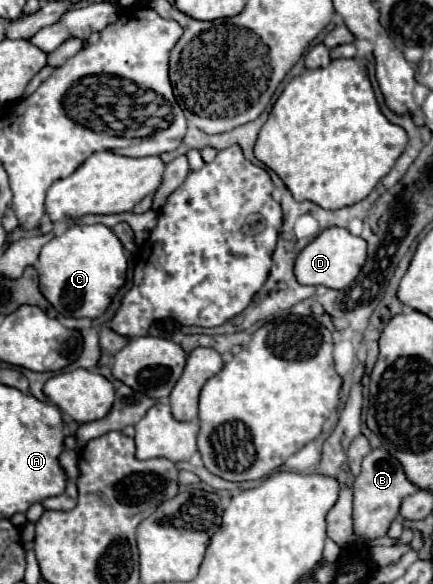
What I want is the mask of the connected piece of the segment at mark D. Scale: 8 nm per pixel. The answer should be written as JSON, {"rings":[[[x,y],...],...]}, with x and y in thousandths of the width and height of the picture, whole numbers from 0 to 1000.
{"rings":[[[760,389],[741,396],[681,443],[681,474],[695,488],[746,488],[760,495],[797,495],[834,464],[848,440],[848,416],[811,402],[801,392]]]}

